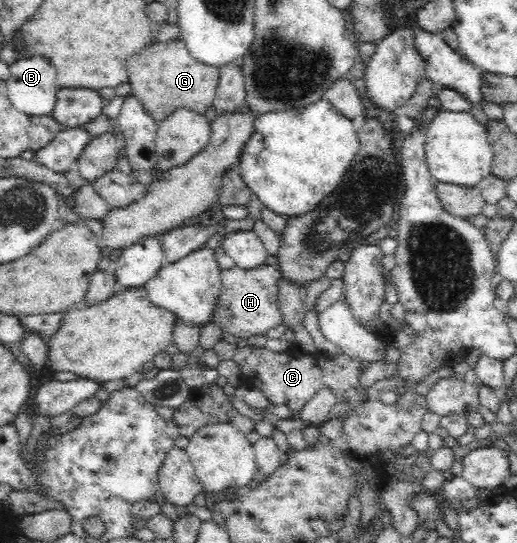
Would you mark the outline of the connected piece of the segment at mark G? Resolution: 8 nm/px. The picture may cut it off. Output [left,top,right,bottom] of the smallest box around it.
[127,41,221,122]

